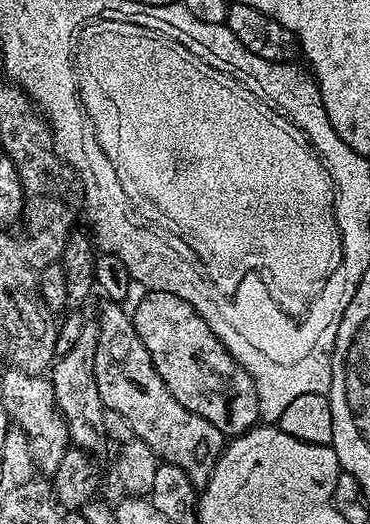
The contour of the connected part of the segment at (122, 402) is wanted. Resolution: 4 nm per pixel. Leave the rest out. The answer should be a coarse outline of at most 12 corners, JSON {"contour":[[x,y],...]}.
{"contour":[[96,315],[102,405],[205,487],[224,449],[216,424],[168,392],[133,317]]}

